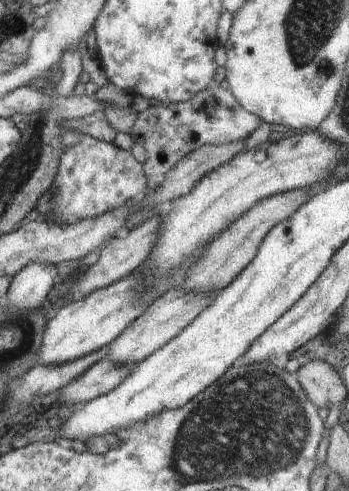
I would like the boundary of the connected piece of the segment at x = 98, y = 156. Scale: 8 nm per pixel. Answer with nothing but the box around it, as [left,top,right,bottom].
[42,134,148,226]

